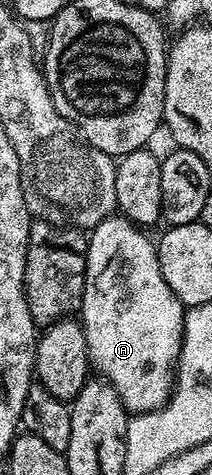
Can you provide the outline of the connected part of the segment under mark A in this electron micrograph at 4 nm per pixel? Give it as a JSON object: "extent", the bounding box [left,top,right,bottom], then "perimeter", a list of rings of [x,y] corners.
{"extent":[79,213,187,415],"perimeter":[[[114,213],[108,219],[104,219],[99,226],[92,228],[88,232],[87,238],[91,245],[87,249],[87,257],[85,258],[85,288],[83,289],[83,297],[79,308],[79,322],[83,333],[87,337],[87,349],[89,350],[89,362],[92,370],[100,378],[111,384],[115,389],[115,393],[119,393],[119,401],[123,401],[126,411],[139,415],[148,411],[159,410],[169,399],[169,394],[173,392],[175,368],[177,366],[177,358],[181,352],[185,313],[187,310],[179,301],[179,297],[175,297],[175,293],[171,293],[171,285],[167,285],[167,281],[163,281],[163,273],[159,269],[159,257],[157,256],[154,240],[152,238],[149,240],[141,231],[144,230],[138,224],[122,217],[120,214]]]}

